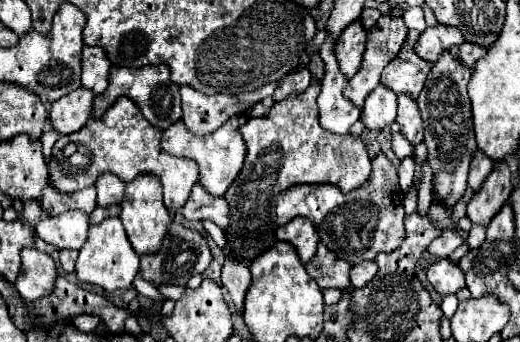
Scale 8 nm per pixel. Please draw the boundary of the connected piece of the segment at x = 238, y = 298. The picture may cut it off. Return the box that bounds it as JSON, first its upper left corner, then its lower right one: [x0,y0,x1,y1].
[221,260,251,314]

